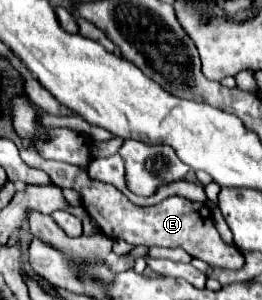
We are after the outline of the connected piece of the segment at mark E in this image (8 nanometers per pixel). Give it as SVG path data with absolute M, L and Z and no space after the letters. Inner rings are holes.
M37 140L21 148L21 158L29 166L45 170L59 188L77 190L81 194L81 202L83 202L85 210L89 212L89 216L97 222L101 232L113 240L123 240L131 246L183 248L191 258L203 260L213 268L241 270L245 266L243 254L235 246L229 246L221 240L207 204L191 202L181 196L171 196L155 206L135 206L115 186L109 186L105 182L97 182L97 180L89 178L87 168L79 168L79 166L63 164L63 162L55 162L55 160L43 160L37 150Z

